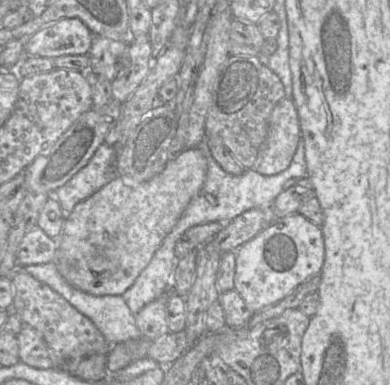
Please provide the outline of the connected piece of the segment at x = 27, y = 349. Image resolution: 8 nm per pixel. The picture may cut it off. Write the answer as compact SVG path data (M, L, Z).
M23 324L17 334L19 359L37 369L51 369L54 364L42 334L28 324Z

